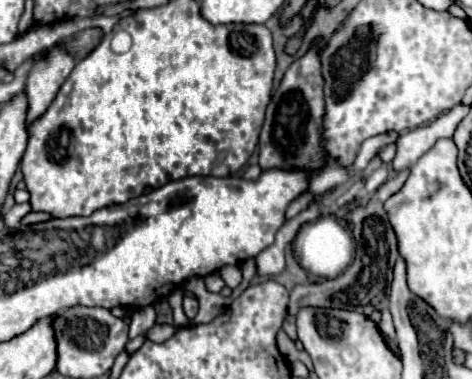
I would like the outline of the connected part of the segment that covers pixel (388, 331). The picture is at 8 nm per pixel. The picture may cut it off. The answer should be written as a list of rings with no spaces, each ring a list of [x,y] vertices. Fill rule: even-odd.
[[[383,309],[381,313],[383,313],[383,319],[381,319],[379,329],[387,339],[391,339],[391,337],[395,337],[395,327],[393,327],[393,321],[391,321],[391,313],[389,313],[389,309]]]

